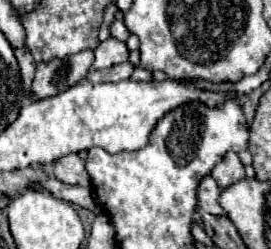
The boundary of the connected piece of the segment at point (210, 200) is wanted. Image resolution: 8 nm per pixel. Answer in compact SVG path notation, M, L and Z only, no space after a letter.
M206 176L198 186L198 210L204 210L216 216L224 216L226 212L218 204L218 196L220 196L220 188L216 180L212 176Z

